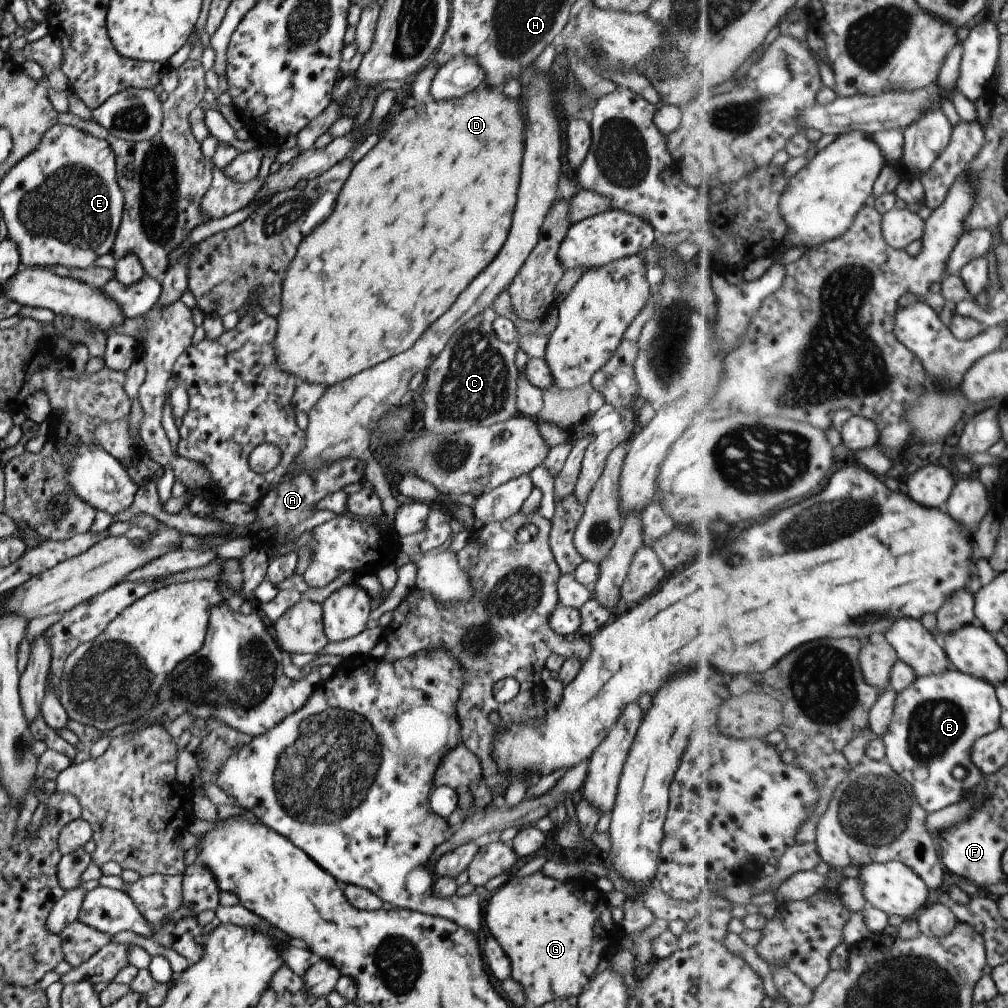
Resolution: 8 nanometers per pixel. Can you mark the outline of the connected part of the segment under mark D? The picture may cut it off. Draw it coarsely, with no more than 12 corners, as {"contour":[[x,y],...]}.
{"contour":[[483,84],[407,104],[280,284],[283,372],[407,350],[494,259],[523,154]]}

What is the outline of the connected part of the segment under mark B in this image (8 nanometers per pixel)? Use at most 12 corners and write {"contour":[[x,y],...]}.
{"contour":[[954,667],[898,693],[888,763],[928,814],[985,774],[993,683]]}

